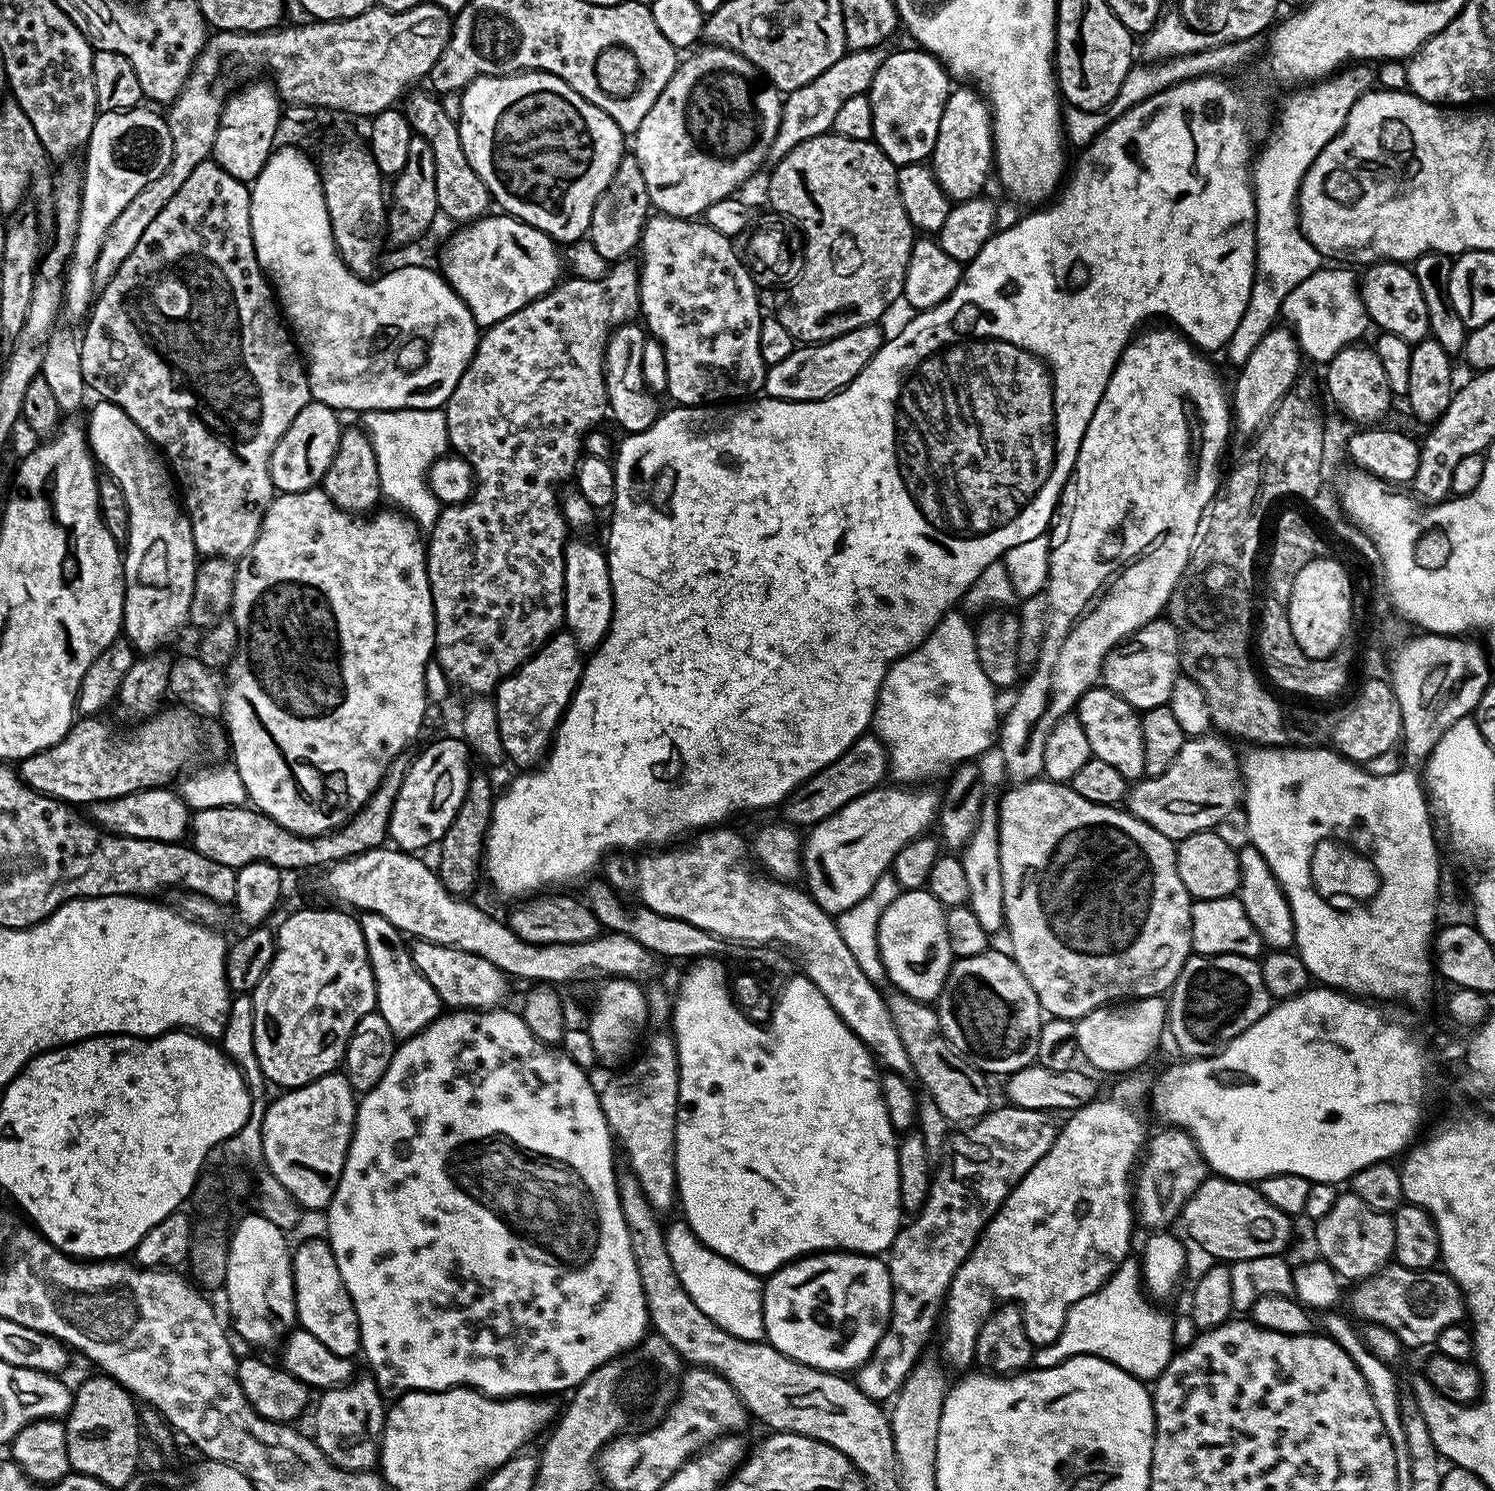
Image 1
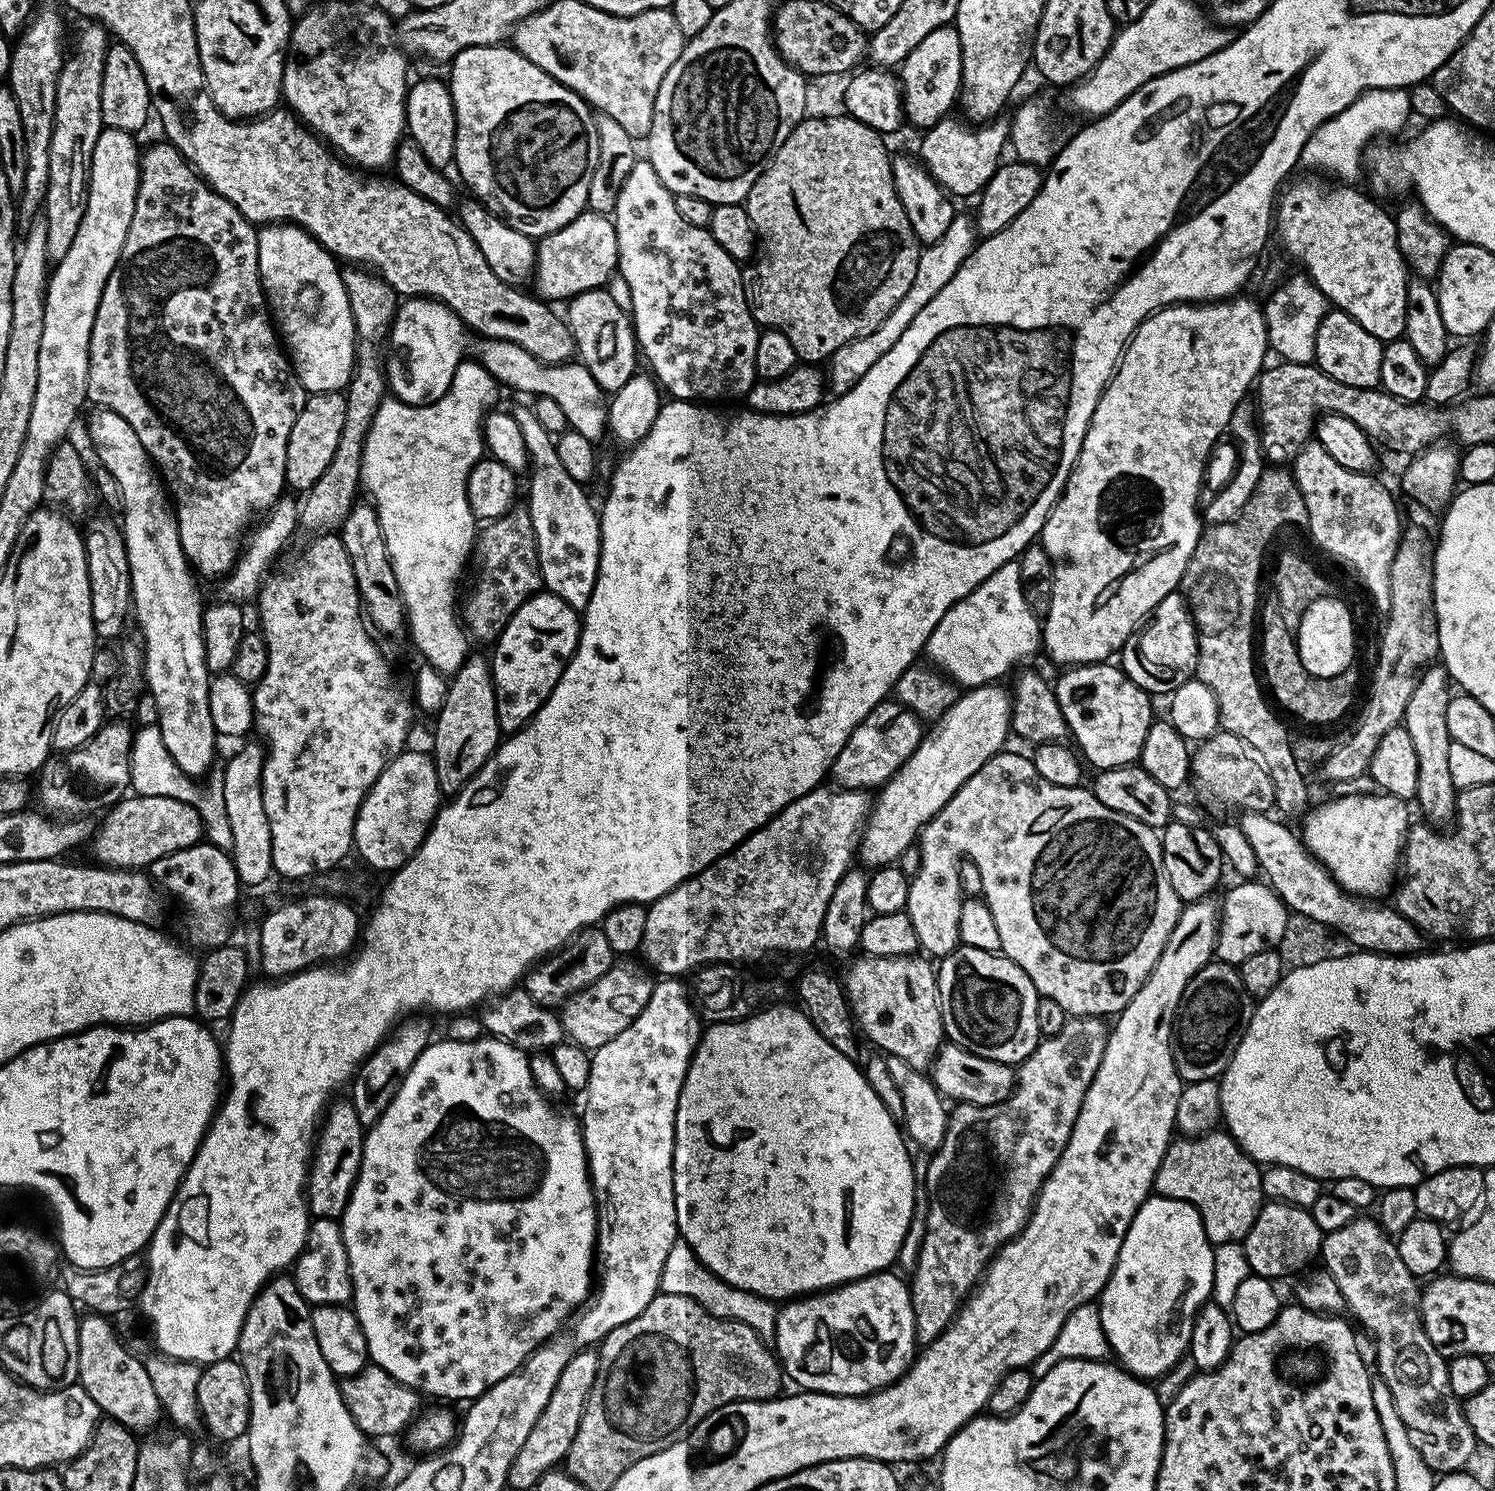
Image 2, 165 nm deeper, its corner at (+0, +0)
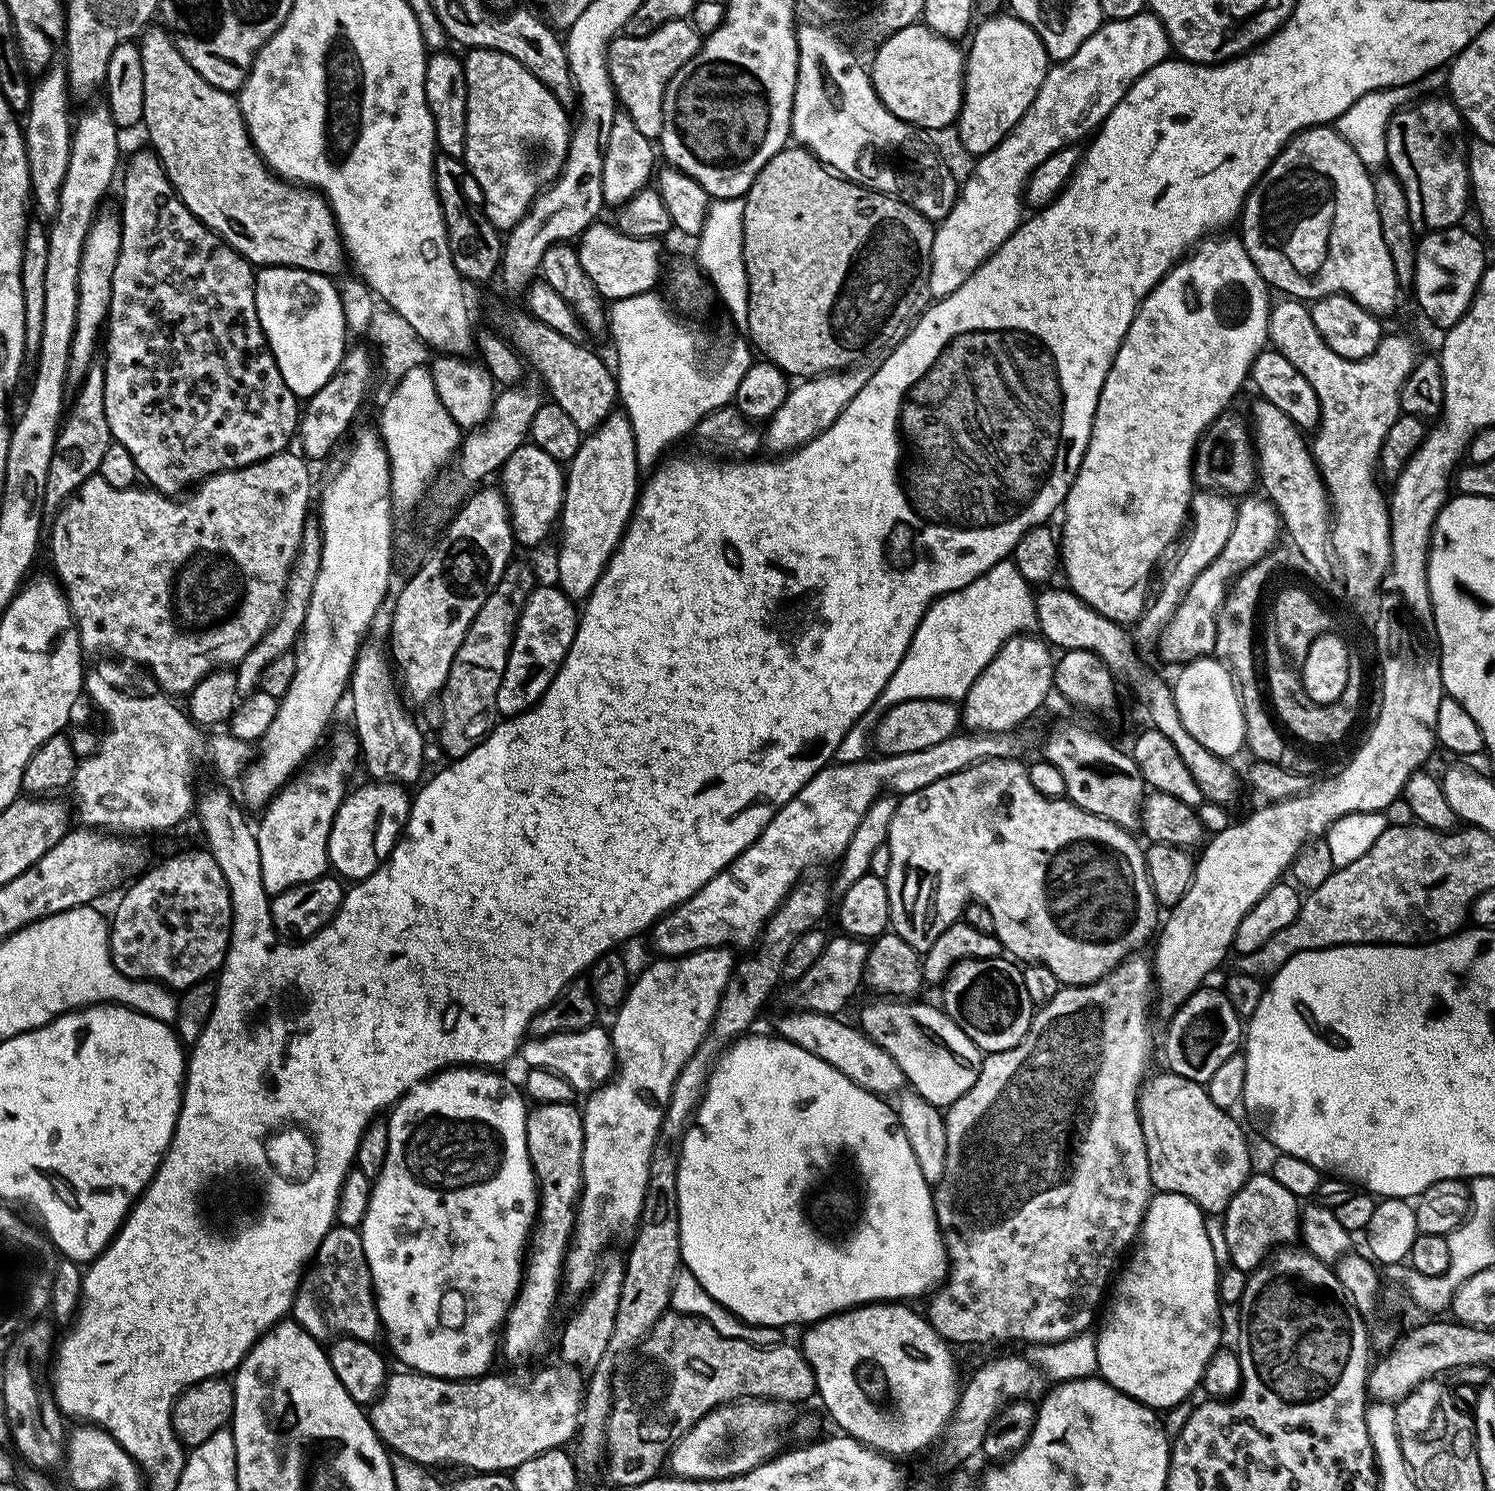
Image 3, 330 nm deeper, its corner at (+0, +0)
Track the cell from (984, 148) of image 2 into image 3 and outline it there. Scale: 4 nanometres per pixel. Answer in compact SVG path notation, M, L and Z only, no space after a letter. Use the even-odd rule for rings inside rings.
M992 14L989 20L975 25L971 33L972 49L967 49L964 61L964 105L960 108L958 129L960 128L960 144L972 155L979 158L994 150L1014 130L1014 126L1030 110L1038 90L1042 90L1042 82L1046 78L1050 61L1046 46L1038 38L1038 34L1026 22L1018 17L1005 14Z

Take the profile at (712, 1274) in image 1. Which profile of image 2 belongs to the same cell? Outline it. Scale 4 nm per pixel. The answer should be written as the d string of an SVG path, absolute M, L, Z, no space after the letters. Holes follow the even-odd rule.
M678 1238L674 1242L674 1246L670 1246L670 1254L666 1254L666 1266L662 1266L660 1292L682 1294L686 1298L698 1302L715 1316L721 1316L724 1320L746 1322L746 1326L750 1326L760 1335L762 1343L769 1346L776 1343L777 1305L771 1300L764 1300L760 1296L755 1296L753 1292L738 1290L722 1278L718 1278L697 1258L692 1247L682 1238Z

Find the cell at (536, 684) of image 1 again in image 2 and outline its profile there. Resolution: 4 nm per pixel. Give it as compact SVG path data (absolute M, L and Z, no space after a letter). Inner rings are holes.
M541 590L522 602L510 622L506 622L494 641L496 649L490 652L501 733L511 734L529 724L546 698L550 698L578 646L581 623L582 616L577 609L547 590Z

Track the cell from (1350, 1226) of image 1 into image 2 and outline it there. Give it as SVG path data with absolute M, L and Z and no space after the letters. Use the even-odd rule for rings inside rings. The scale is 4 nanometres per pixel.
M1357 1218L1346 1222L1342 1230L1334 1230L1323 1237L1320 1245L1320 1256L1324 1260L1323 1267L1334 1278L1347 1304L1347 1311L1356 1315L1355 1323L1365 1328L1376 1339L1376 1368L1379 1379L1390 1386L1390 1394L1394 1394L1394 1406L1398 1406L1398 1415L1408 1428L1410 1440L1422 1454L1426 1466L1430 1466L1433 1474L1459 1472L1469 1467L1472 1455L1478 1451L1476 1436L1464 1417L1461 1401L1452 1395L1450 1390L1450 1374L1448 1360L1443 1351L1436 1348L1426 1338L1424 1322L1420 1315L1421 1285L1417 1277L1406 1270L1406 1265L1396 1249L1395 1239L1384 1233L1380 1224L1372 1220Z

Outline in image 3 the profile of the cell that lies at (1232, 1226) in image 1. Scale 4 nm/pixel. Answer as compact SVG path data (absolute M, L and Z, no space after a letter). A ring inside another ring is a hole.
M1167 1070L1161 1072L1161 1076L1154 1077L1152 1081L1149 1079L1138 1092L1140 1125L1146 1138L1152 1187L1157 1193L1185 1195L1205 1214L1222 1214L1238 1190L1242 1190L1249 1176L1253 1175L1252 1152L1248 1149L1248 1140L1244 1137L1239 1122L1232 1117L1233 1113L1210 1102L1210 1094L1205 1085Z

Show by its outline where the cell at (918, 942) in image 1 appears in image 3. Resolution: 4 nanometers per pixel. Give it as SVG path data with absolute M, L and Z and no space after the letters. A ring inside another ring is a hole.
M836 934L829 939L826 950L822 950L822 958L810 966L810 970L795 982L787 985L784 1000L787 1007L802 1012L821 1012L827 1016L843 1013L848 999L862 988L864 967L868 961L869 945L855 936Z

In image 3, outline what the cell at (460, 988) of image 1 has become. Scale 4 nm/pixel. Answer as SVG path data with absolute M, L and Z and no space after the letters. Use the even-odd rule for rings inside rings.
M600 1027L525 1039L520 1045L519 1059L524 1059L528 1068L550 1070L566 1078L566 1082L574 1086L577 1094L591 1094L608 1083L616 1071L616 1052L612 1049L612 1037L607 1027Z

